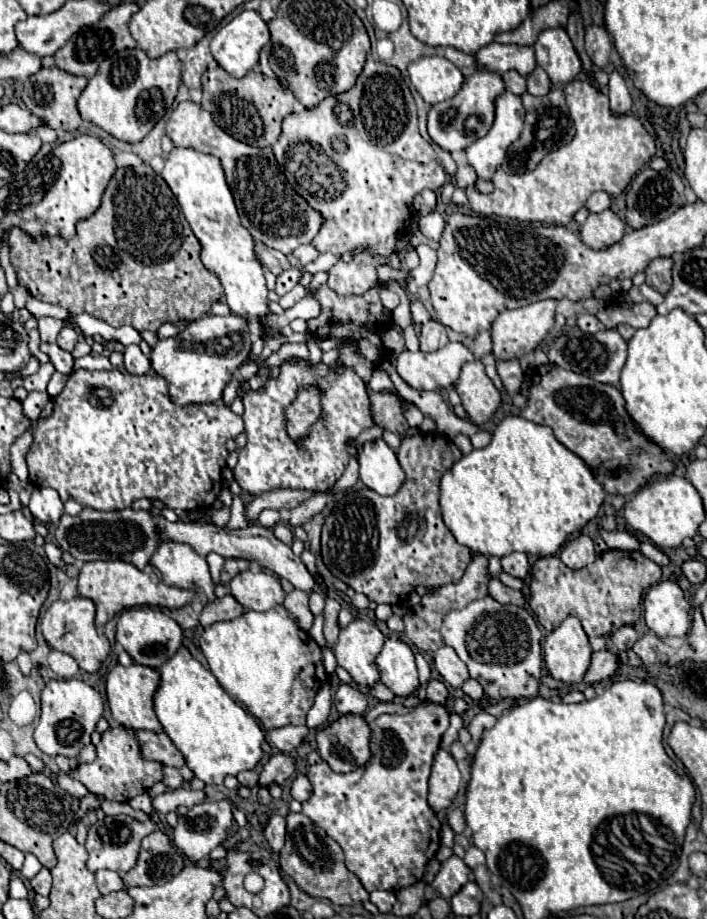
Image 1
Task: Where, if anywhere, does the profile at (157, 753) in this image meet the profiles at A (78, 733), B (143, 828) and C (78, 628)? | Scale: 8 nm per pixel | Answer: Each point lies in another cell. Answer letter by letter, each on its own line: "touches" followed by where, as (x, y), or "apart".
A: apart
B: apart
C: apart

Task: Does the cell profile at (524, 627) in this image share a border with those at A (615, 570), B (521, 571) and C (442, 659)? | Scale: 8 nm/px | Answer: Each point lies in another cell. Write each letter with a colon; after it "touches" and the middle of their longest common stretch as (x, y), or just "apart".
A: touches (537, 621)
B: apart
C: touches (459, 657)

